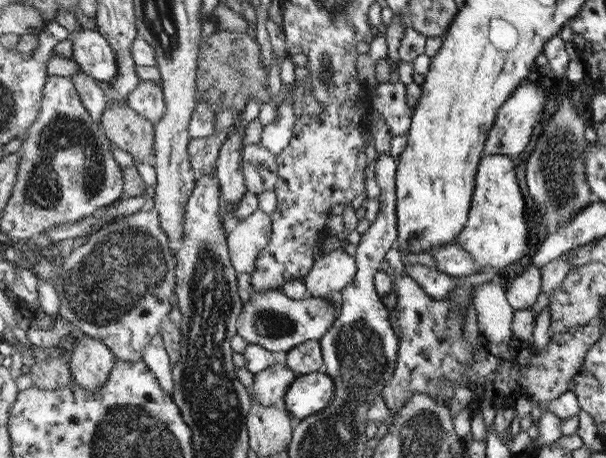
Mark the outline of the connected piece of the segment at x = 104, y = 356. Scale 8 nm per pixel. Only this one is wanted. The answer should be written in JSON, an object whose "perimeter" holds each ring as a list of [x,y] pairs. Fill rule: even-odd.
{"perimeter":[[[80,333],[74,337],[70,366],[76,381],[85,389],[97,391],[108,380],[116,360],[113,352],[100,339]]]}

